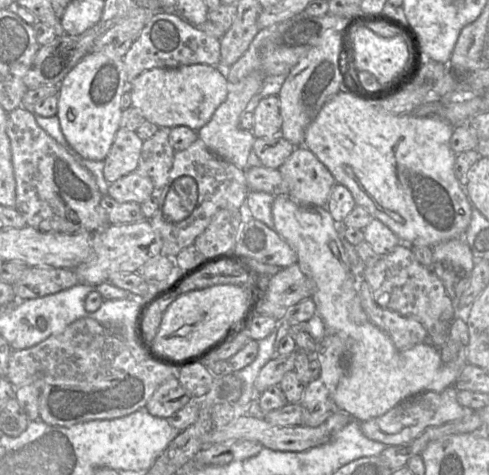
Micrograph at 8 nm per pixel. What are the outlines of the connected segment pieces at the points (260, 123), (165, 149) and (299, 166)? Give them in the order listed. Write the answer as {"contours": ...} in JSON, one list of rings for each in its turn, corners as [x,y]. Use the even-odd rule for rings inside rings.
{"contours":[[[[270,95],[262,98],[253,112],[252,133],[255,138],[268,138],[280,134],[282,117],[278,96]]],[[[159,128],[151,138],[143,142],[138,162],[138,172],[150,178],[156,192],[161,191],[166,185],[176,152],[169,141],[170,129],[171,128]]],[[[295,147],[278,169],[287,182],[290,199],[301,205],[326,207],[336,181],[307,147]]]]}

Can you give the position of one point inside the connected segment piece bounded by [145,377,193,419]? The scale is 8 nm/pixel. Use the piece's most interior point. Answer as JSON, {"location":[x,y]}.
{"location":[170,397]}

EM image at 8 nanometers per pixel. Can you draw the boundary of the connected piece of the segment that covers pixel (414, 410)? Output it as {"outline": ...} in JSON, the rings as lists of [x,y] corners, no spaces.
{"outline":[[[455,385],[442,391],[425,391],[408,397],[385,414],[360,422],[362,433],[369,439],[395,446],[410,443],[427,428],[461,419],[466,415],[466,409],[457,400]]]}

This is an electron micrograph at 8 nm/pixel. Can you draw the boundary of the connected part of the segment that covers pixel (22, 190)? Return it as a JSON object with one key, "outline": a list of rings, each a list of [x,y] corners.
{"outline":[[[18,107],[9,112],[6,133],[10,140],[16,182],[15,208],[23,216],[27,226],[42,232],[75,235],[95,233],[109,225],[107,214],[100,205],[103,195],[97,187],[94,176],[37,124],[32,109]]]}

